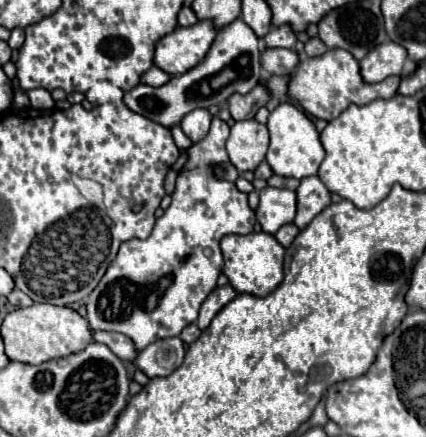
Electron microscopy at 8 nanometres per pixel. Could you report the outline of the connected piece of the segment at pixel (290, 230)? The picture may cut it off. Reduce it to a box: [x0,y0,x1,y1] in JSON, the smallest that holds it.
[275,223,299,247]

